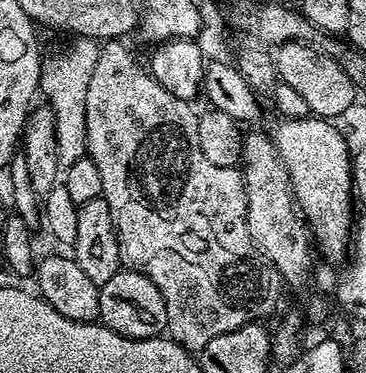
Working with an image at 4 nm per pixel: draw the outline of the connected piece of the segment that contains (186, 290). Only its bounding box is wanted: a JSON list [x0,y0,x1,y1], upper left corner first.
[85,39,285,354]

